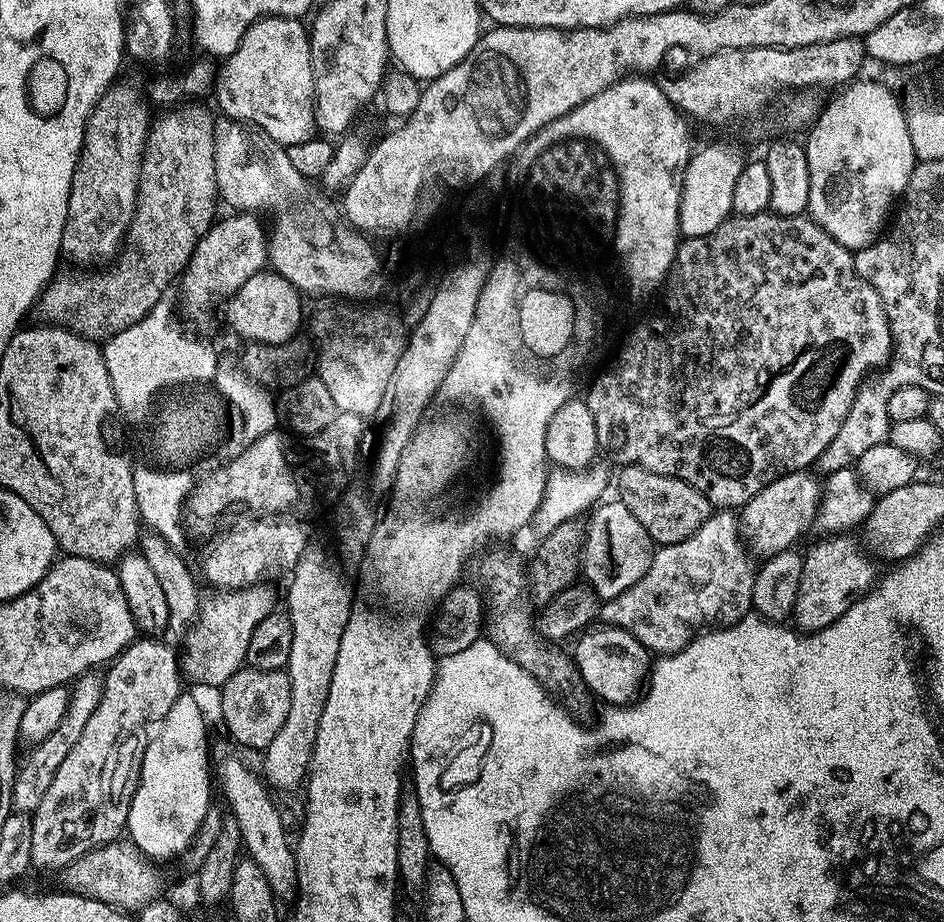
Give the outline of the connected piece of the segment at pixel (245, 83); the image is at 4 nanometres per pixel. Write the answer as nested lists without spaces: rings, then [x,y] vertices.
[[[261,16],[246,30],[238,50],[215,73],[214,99],[232,122],[259,130],[274,143],[287,146],[314,136],[314,76],[309,29],[291,16]]]

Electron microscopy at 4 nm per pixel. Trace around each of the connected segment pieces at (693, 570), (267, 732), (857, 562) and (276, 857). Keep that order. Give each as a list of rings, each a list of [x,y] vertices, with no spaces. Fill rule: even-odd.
[[[732,510],[713,511],[712,515],[706,518],[706,522],[702,522],[702,526],[698,526],[698,530],[690,534],[690,538],[657,547],[653,551],[646,574],[642,574],[642,578],[634,582],[630,590],[618,594],[603,605],[603,623],[626,630],[641,646],[648,649],[649,653],[681,652],[709,626],[735,624],[753,611],[752,595],[758,564],[757,561],[752,561],[751,555],[753,556],[753,553],[742,535],[742,524],[737,513]]]
[[[287,671],[234,673],[219,689],[220,716],[228,732],[244,748],[266,750],[274,742],[274,734],[282,730],[286,714],[290,714],[290,678]]]
[[[828,534],[809,552],[803,553],[802,582],[798,585],[798,602],[794,624],[805,633],[816,632],[834,623],[861,596],[873,591],[877,583],[876,568],[860,553],[860,544],[852,534]]]
[[[224,756],[217,764],[215,761],[214,780],[218,785],[219,795],[220,792],[224,795],[223,803],[230,809],[231,819],[239,828],[241,843],[245,851],[248,850],[249,859],[261,867],[273,895],[289,895],[296,878],[296,855],[290,838],[288,840],[286,836],[282,818],[273,800],[268,796],[270,792],[263,779],[257,773],[255,775],[238,757]]]

